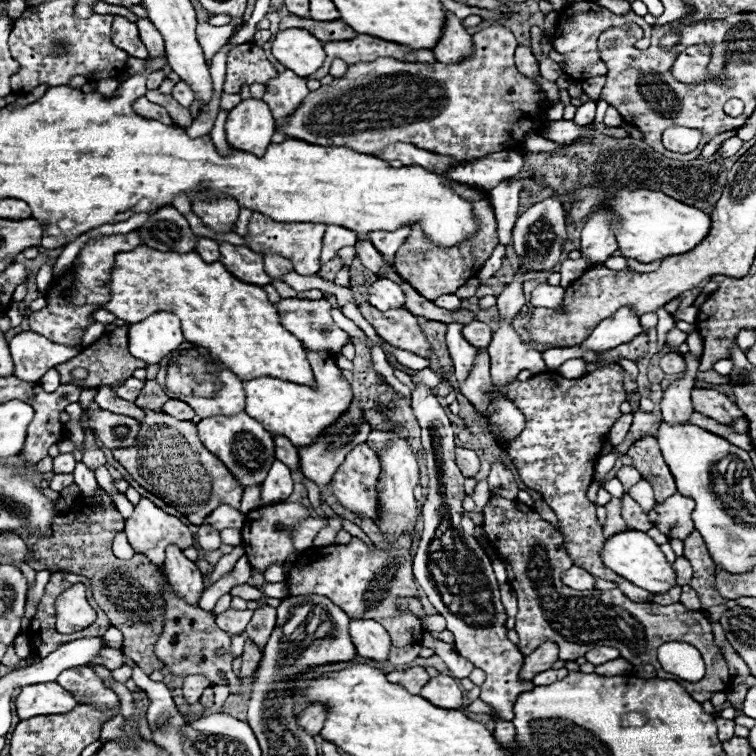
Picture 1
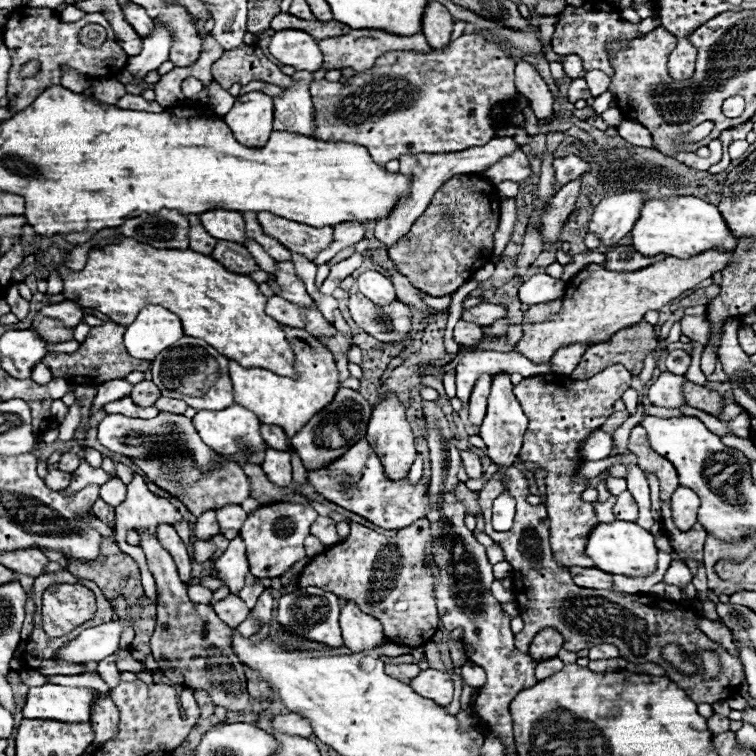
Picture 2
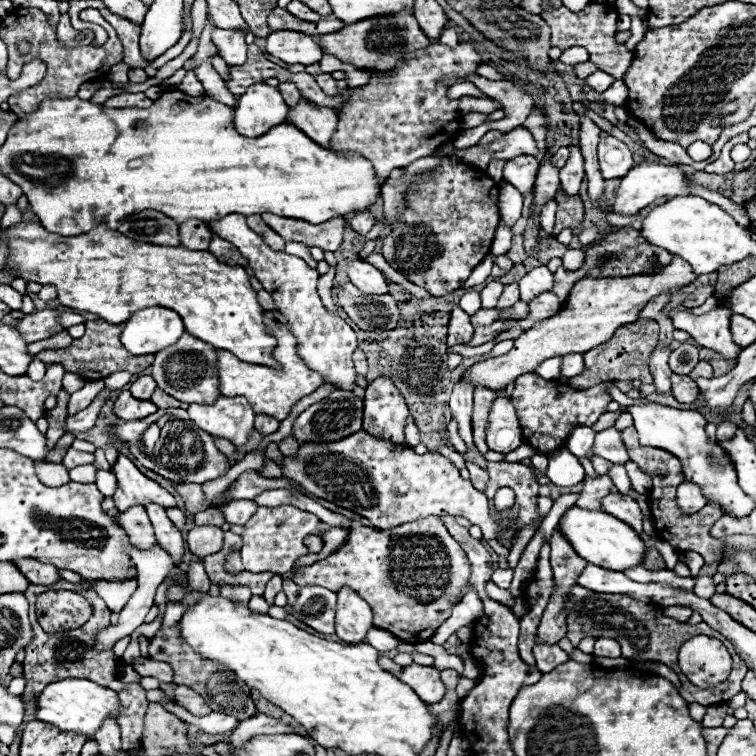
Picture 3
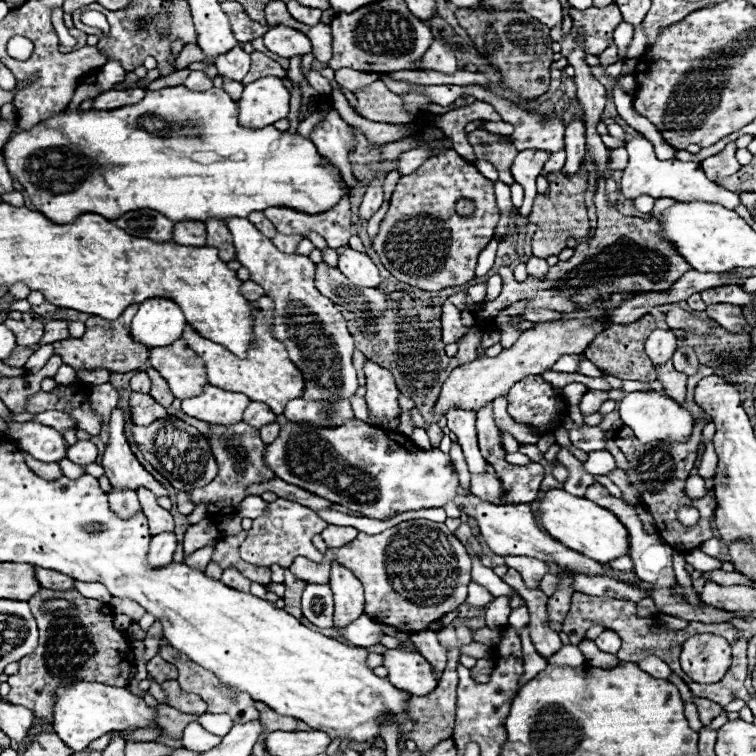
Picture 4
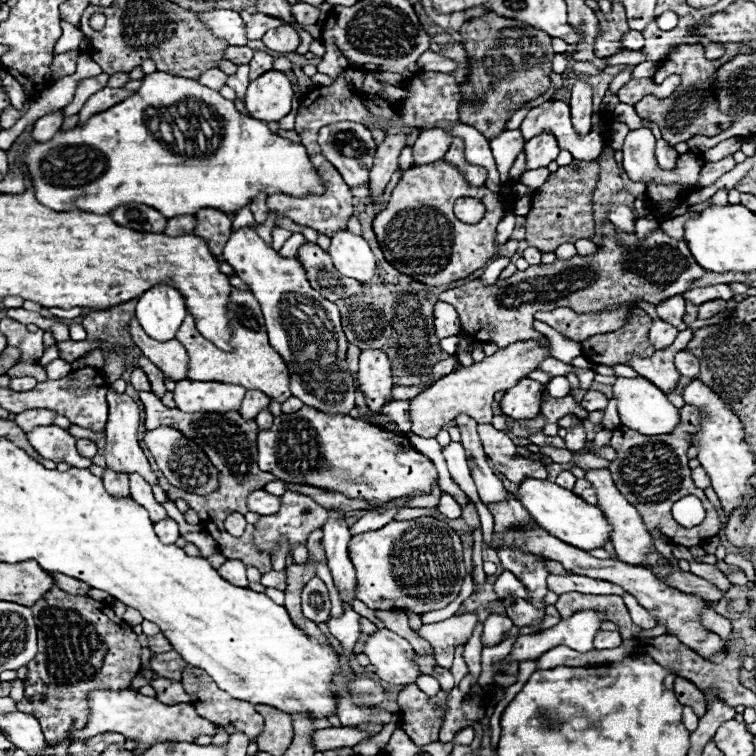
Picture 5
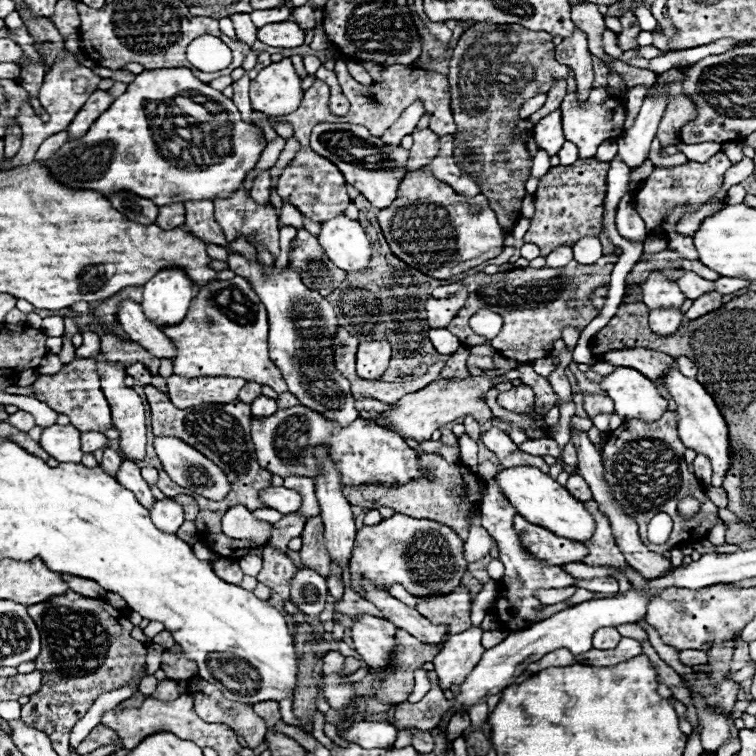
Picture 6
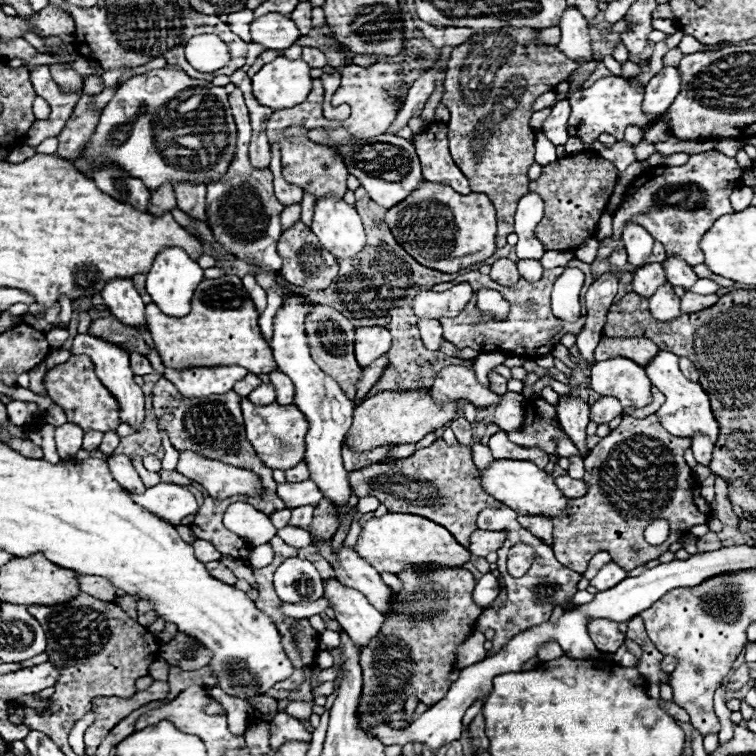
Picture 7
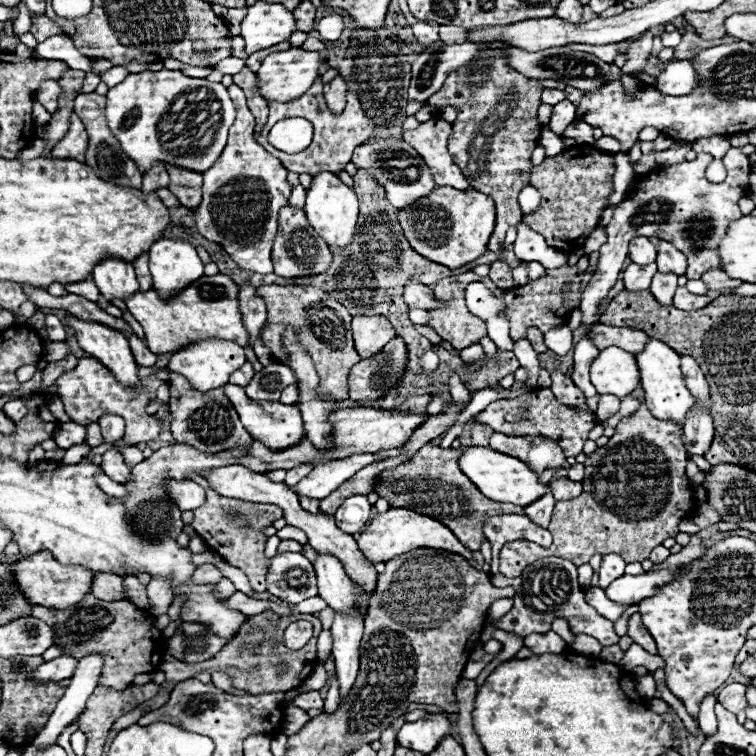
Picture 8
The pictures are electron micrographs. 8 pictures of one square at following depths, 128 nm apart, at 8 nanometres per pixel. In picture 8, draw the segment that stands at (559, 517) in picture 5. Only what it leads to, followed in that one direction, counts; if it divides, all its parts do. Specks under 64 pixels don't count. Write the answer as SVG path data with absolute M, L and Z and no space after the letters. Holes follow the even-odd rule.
M468 446L462 452L458 464L460 464L460 470L480 488L480 492L494 502L510 502L516 506L528 506L540 496L544 496L546 492L546 486L538 482L538 474L534 474L522 460L496 452L492 448Z

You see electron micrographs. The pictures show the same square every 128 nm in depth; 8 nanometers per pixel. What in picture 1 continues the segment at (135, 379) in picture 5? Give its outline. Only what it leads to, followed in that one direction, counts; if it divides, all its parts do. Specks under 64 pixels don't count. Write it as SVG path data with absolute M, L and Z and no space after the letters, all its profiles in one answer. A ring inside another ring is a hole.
M146 380L144 388L140 390L140 396L136 398L136 406L146 408L146 410L160 410L162 404L168 400L164 390L156 380Z

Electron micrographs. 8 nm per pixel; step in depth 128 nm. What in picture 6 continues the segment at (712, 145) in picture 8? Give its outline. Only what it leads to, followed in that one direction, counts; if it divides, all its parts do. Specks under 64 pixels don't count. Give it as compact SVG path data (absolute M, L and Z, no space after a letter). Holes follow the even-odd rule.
M724 142L722 144L722 152L736 164L736 162L740 162L742 160L742 144L740 142Z

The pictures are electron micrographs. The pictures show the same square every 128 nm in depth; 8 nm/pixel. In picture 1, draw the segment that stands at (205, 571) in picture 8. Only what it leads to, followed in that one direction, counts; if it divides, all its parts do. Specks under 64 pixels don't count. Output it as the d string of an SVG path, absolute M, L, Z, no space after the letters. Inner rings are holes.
M228 608L224 610L222 614L216 616L216 624L226 630L230 636L236 636L236 634L242 634L244 628L248 626L252 618L252 610L234 610L234 608Z

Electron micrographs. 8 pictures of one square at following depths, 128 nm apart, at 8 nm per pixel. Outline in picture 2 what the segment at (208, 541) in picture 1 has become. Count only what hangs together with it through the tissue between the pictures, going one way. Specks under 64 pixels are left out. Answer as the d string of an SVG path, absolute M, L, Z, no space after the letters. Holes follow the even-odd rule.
M210 510L210 512L204 512L198 520L196 520L196 528L194 528L194 536L198 540L208 540L212 536L220 534L220 528L218 528L218 522L216 522L216 510Z

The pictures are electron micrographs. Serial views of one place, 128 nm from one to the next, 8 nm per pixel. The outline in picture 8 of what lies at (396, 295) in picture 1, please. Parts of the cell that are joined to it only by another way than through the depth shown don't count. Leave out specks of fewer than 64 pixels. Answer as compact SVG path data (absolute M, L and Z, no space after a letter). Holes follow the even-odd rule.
M320 172L312 178L312 184L306 192L306 204L304 210L308 214L310 226L332 246L332 248L342 248L352 242L354 232L356 232L356 222L358 222L358 196L356 192L346 186L336 174L332 172Z

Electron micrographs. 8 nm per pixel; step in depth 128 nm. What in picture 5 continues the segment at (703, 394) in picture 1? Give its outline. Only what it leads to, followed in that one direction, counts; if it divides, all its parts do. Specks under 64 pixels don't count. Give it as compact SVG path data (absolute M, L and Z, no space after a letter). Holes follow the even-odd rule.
M687 328L682 330L676 338L676 342L666 348L666 350L656 350L650 358L640 358L640 356L632 356L626 364L630 368L634 368L640 376L648 378L652 384L656 384L660 390L668 392L676 386L676 382L680 380L680 372L674 366L674 356L678 350L683 350L693 336L692 331Z

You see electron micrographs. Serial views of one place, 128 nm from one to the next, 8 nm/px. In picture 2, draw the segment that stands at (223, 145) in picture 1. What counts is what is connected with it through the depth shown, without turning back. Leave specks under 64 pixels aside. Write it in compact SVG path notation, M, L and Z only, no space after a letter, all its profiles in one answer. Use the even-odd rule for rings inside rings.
M208 82L208 104L212 106L214 114L218 118L222 118L224 114L228 114L228 110L234 106L234 96L230 96L230 92L222 90L220 84L216 82Z

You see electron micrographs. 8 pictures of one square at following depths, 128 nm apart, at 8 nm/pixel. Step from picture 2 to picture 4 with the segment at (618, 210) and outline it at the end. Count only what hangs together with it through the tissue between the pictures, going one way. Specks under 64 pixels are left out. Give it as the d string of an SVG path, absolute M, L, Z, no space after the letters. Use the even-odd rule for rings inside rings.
M636 136L632 140L626 140L628 150L628 166L622 174L622 194L630 200L648 194L652 198L674 198L682 202L720 202L728 210L734 210L740 204L740 198L736 192L718 188L714 182L710 182L704 176L704 170L700 170L700 164L696 162L682 162L682 160L658 160L654 154L654 146L644 136Z

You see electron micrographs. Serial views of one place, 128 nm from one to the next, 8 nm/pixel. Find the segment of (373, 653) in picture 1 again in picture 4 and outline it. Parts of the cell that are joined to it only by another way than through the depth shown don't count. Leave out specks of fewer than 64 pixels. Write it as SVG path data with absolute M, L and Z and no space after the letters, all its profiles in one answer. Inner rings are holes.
M332 562L330 574L330 588L334 592L336 612L334 612L334 626L342 628L364 614L364 592L360 580L338 562Z

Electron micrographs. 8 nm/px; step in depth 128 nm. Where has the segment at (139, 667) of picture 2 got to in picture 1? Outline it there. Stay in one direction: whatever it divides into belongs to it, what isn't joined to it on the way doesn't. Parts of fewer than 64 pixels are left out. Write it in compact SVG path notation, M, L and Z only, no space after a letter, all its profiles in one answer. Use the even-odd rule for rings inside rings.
M104 648L100 652L100 656L92 664L102 664L102 666L106 666L110 670L116 670L116 668L124 666L124 654L118 648Z

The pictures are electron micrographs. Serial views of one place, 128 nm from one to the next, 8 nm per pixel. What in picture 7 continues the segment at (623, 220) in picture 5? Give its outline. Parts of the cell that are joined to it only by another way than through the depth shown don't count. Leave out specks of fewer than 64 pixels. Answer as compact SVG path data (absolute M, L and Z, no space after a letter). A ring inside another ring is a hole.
M628 224L622 232L622 240L626 244L626 252L628 252L628 262L632 266L644 266L646 260L652 254L652 246L654 246L654 238L636 224Z

